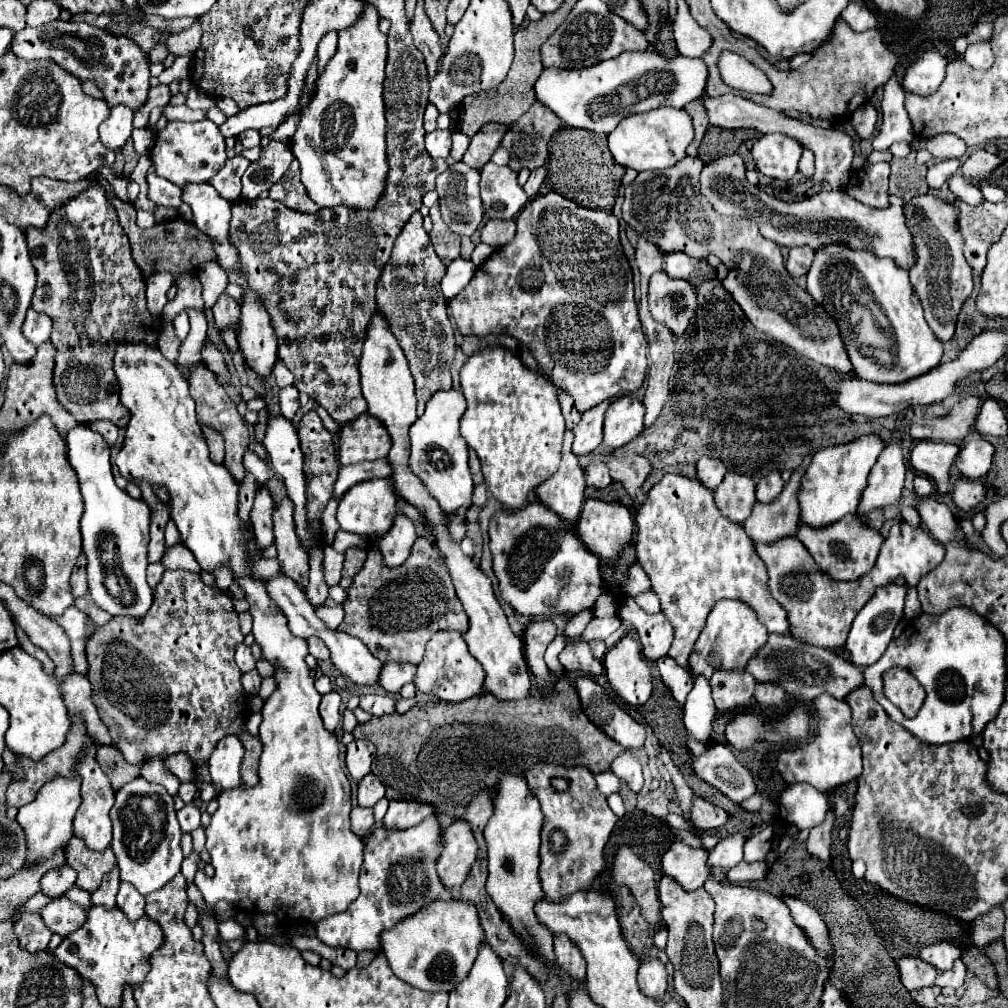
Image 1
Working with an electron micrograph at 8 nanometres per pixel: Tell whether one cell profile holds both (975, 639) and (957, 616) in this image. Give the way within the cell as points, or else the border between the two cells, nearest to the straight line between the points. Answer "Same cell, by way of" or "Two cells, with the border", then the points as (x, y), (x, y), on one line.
Same cell, by way of (977, 638)

